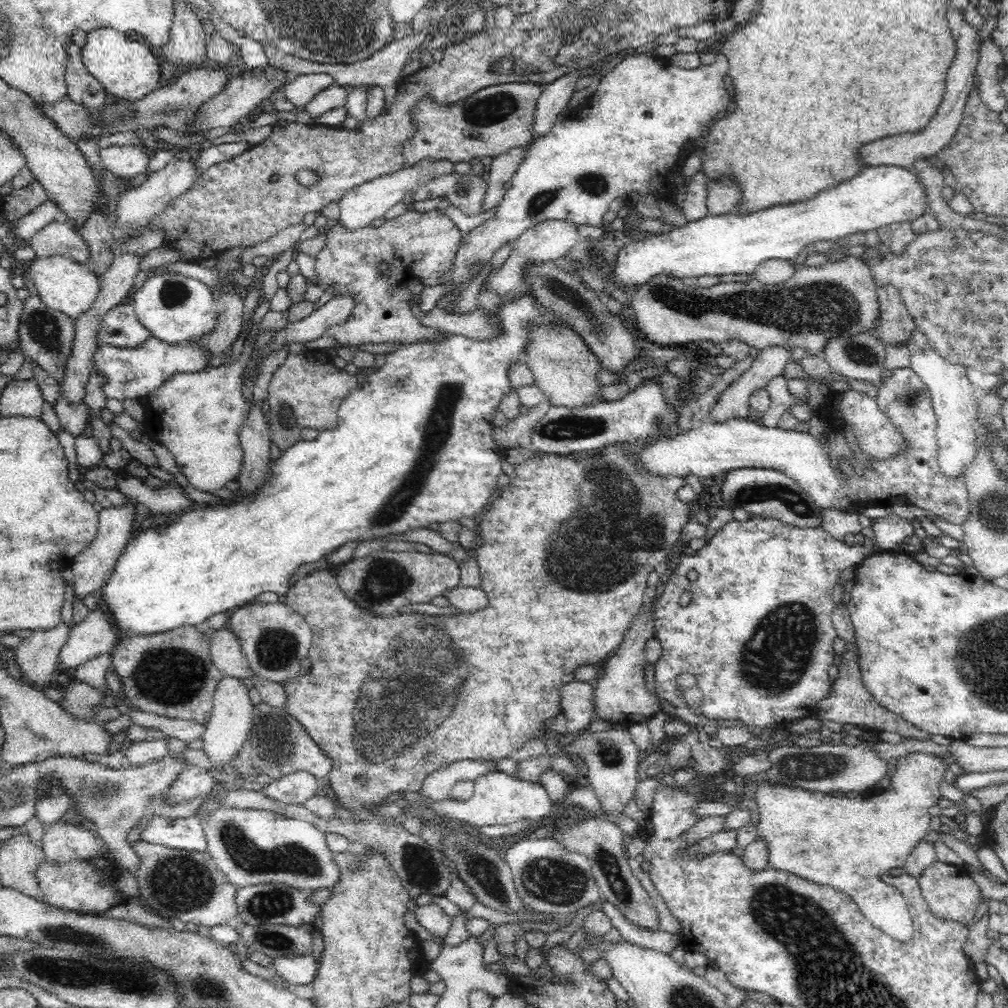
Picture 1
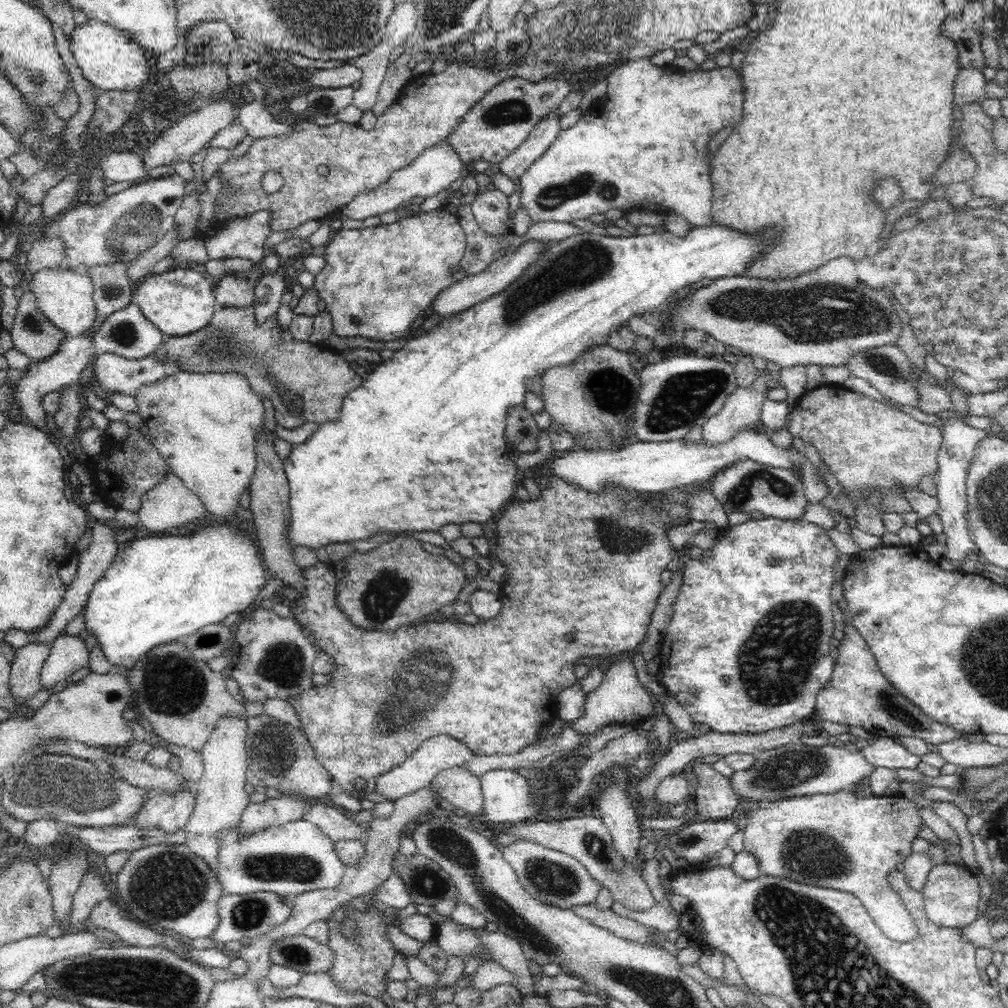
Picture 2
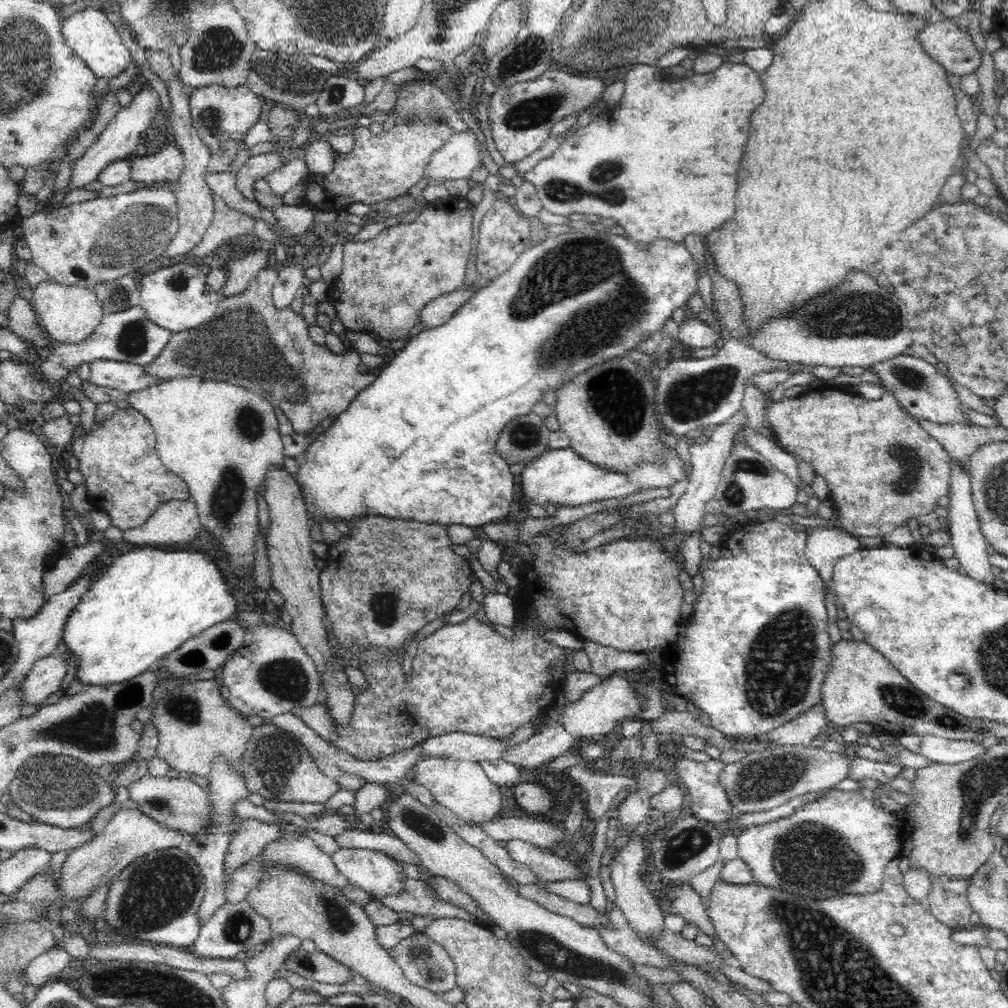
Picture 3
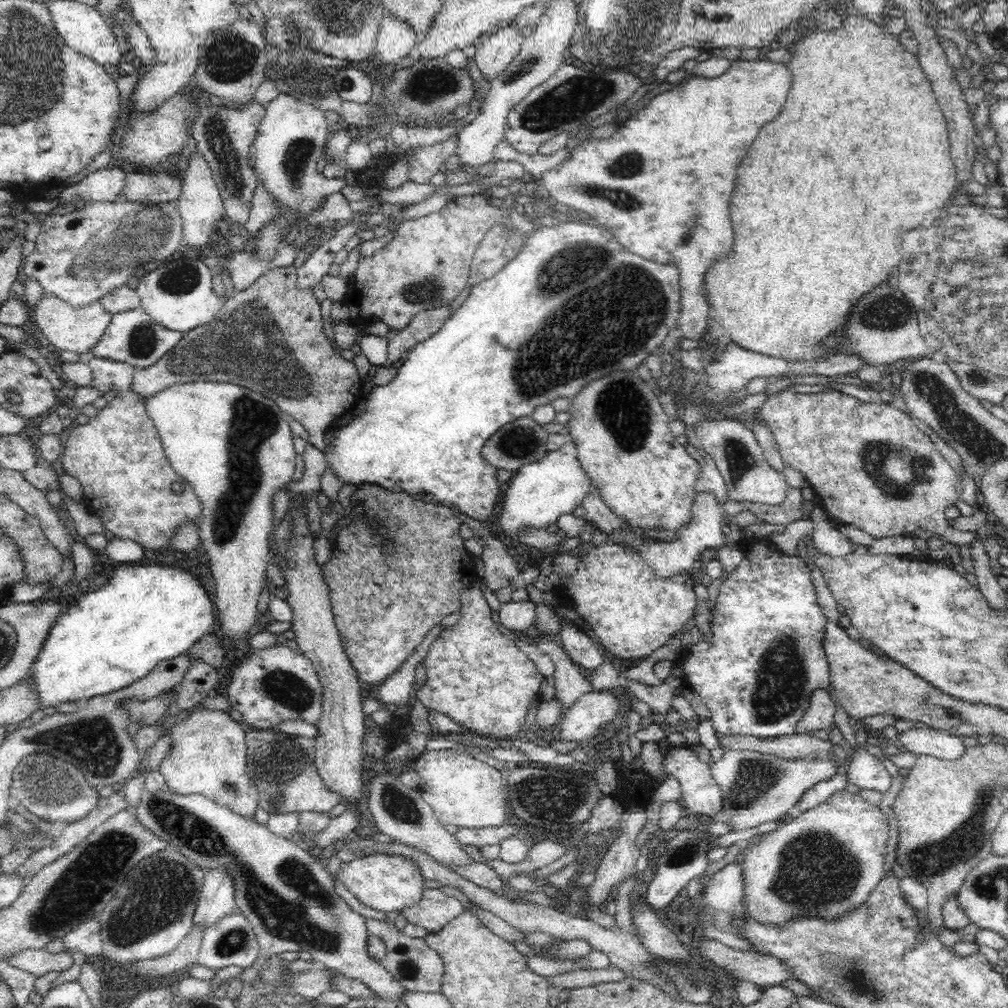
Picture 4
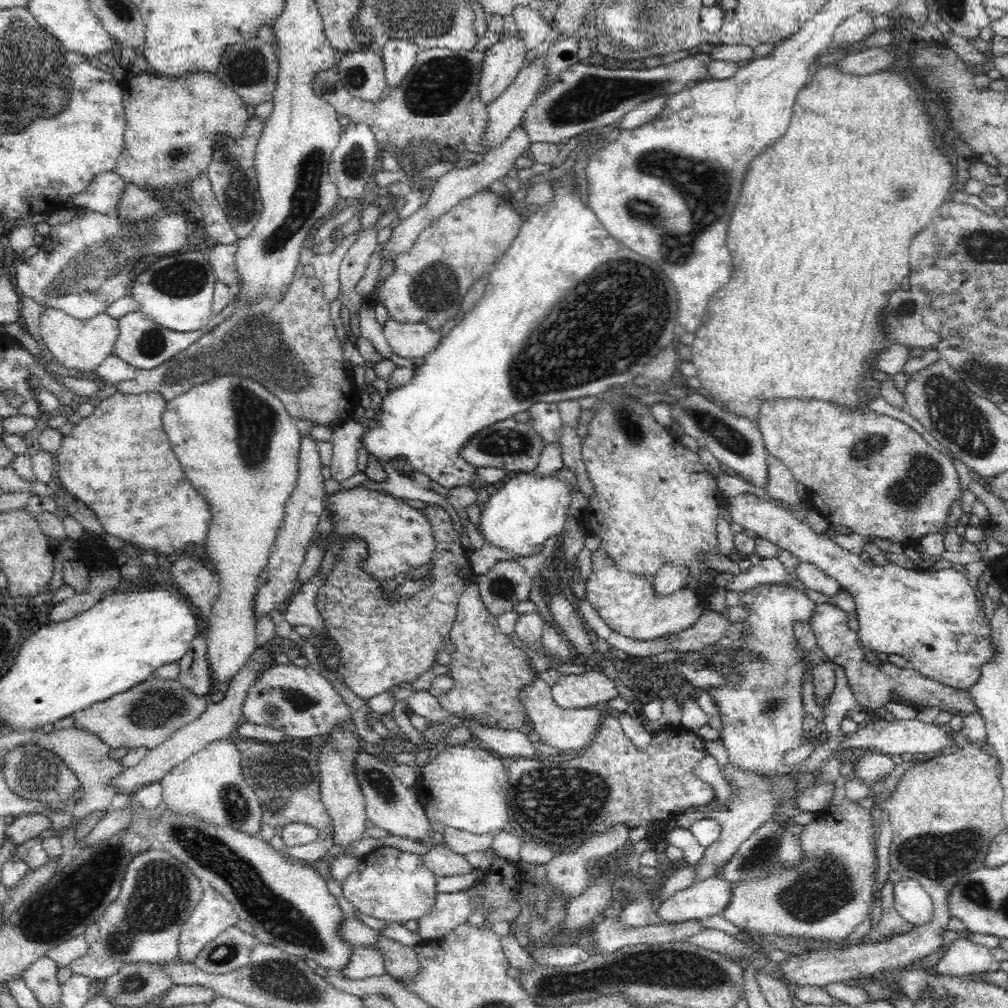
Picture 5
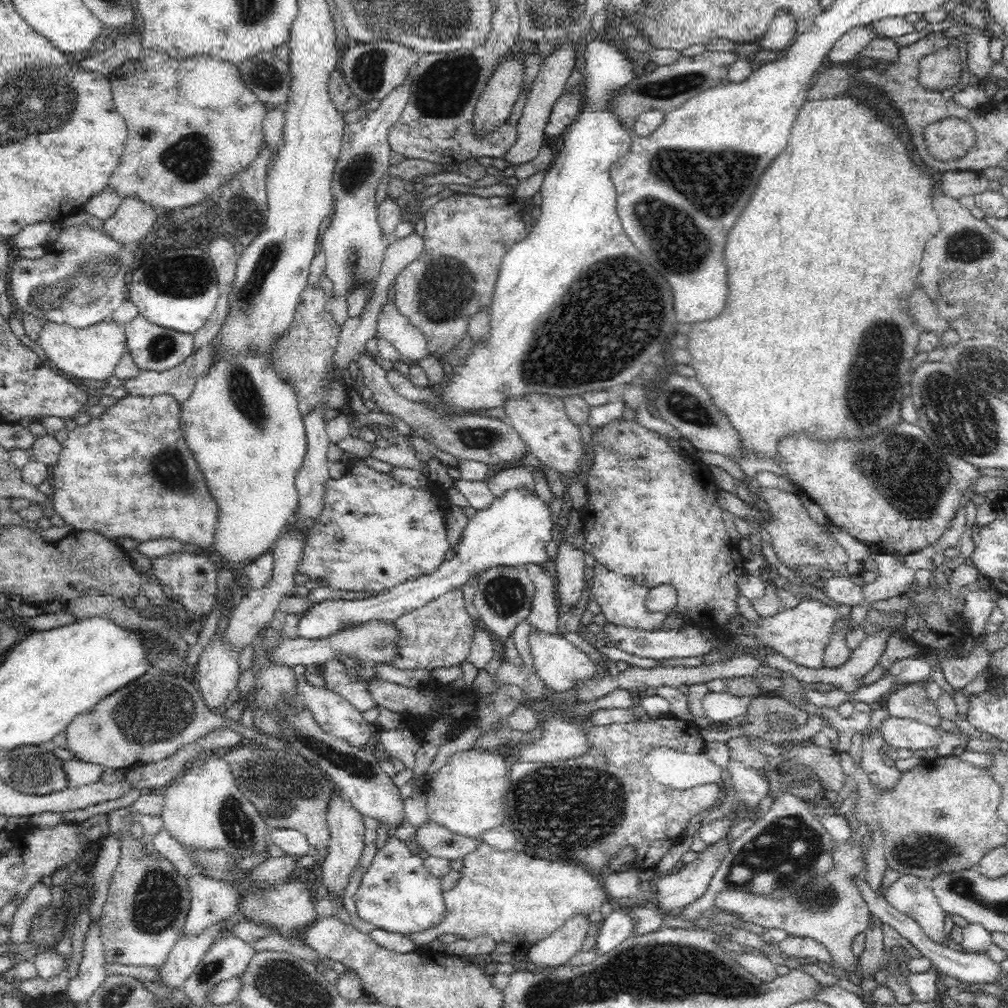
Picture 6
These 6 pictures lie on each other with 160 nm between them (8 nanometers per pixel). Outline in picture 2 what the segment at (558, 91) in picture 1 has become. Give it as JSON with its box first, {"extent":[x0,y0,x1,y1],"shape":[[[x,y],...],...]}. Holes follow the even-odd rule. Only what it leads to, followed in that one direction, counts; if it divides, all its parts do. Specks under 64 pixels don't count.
{"extent":[500,112,561,179],"shape":[[[552,112],[548,118],[544,118],[527,140],[514,152],[510,154],[504,162],[500,163],[500,170],[502,174],[511,179],[521,177],[525,170],[534,164],[541,155],[546,153],[546,150],[554,143],[561,132],[559,118],[557,112]]]}

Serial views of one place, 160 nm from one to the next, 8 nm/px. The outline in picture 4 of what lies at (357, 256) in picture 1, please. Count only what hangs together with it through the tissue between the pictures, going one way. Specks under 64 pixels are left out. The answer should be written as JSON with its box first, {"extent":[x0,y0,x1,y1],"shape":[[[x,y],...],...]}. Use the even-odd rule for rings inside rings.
{"extent":[348,195,516,330],"shape":[[[485,195],[458,196],[442,210],[398,224],[392,242],[372,258],[362,258],[354,284],[348,286],[352,320],[376,316],[392,330],[402,330],[415,314],[448,307],[467,286],[470,267],[484,235],[494,226],[516,229],[509,211],[488,203]]]}

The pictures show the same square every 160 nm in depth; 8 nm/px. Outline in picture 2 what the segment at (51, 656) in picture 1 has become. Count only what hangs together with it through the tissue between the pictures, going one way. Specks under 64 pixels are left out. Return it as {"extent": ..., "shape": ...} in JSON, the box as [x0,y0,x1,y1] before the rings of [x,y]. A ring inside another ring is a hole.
{"extent":[9,642,49,703],"shape":[[[35,642],[16,650],[9,678],[14,699],[25,703],[40,690],[40,674],[49,653],[49,646]]]}

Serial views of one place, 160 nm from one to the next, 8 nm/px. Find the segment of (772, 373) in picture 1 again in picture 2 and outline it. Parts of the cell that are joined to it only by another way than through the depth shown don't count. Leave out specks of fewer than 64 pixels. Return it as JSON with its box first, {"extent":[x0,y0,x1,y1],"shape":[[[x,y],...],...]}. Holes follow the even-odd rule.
{"extent":[701,371,770,447],"shape":[[[760,371],[751,387],[738,387],[723,403],[722,410],[706,421],[701,433],[710,447],[728,442],[739,430],[744,430],[760,420],[762,405],[767,400],[766,382],[770,379],[769,371]]]}

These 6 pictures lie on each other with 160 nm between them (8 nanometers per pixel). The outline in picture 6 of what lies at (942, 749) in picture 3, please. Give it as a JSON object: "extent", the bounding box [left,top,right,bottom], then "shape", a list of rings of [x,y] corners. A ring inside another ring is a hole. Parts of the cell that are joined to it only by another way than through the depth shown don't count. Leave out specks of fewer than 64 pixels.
{"extent":[879,716,943,750],"shape":[[[891,716],[883,721],[879,730],[882,731],[883,741],[896,749],[926,750],[931,747],[938,748],[943,742],[940,729],[912,719]]]}

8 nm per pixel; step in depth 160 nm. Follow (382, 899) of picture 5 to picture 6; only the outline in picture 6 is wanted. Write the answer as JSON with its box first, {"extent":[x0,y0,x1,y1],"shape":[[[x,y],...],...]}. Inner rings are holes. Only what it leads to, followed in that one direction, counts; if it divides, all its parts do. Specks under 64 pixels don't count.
{"extent":[350,834,447,936],"shape":[[[395,834],[388,836],[383,847],[376,851],[368,873],[364,876],[357,894],[350,901],[350,906],[355,915],[374,924],[377,929],[404,936],[421,933],[438,926],[447,911],[440,879],[434,877],[426,869],[418,852],[408,846],[405,841],[399,840]]]}

